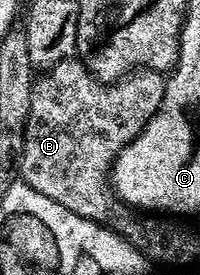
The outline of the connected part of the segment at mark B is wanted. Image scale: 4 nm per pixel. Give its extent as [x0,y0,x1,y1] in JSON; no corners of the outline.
[18,57,166,219]

